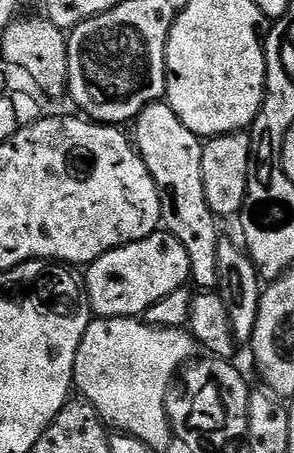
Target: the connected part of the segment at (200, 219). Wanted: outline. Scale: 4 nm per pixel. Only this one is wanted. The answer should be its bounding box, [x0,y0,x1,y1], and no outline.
[131,103,223,291]

